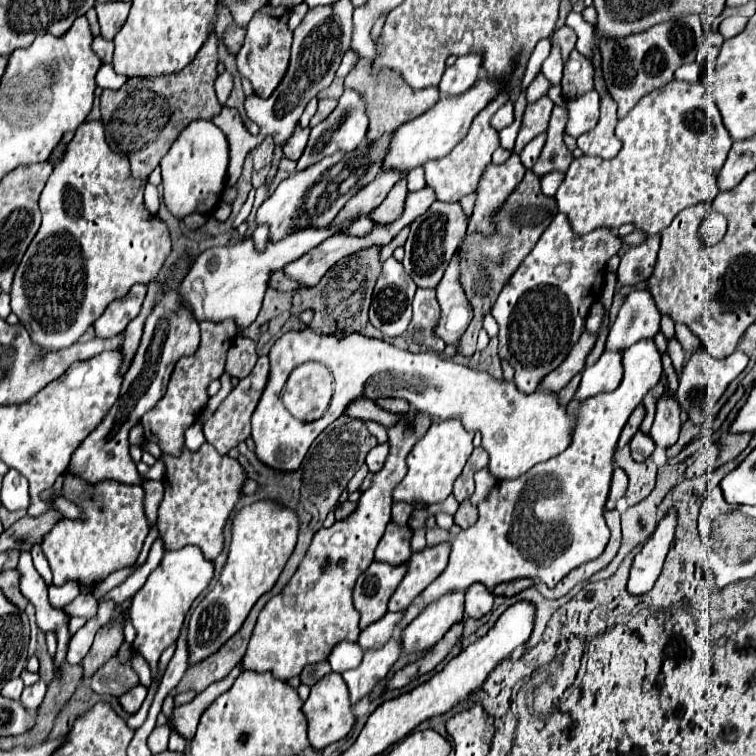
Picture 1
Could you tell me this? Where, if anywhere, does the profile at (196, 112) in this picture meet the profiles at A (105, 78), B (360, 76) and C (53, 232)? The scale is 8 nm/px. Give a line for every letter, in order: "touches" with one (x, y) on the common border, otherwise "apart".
A: touches (118, 89)
B: apart
C: touches (119, 152)

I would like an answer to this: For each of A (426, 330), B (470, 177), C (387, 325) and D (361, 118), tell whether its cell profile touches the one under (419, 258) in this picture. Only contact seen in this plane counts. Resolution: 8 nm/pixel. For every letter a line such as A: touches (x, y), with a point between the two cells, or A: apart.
A: touches (426, 289)
B: touches (446, 201)
C: touches (409, 275)
D: apart

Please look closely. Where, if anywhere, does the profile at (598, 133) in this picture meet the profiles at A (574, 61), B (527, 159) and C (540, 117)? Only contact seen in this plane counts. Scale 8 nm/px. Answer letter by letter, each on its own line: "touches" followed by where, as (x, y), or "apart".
A: touches (593, 81)
B: apart
C: apart

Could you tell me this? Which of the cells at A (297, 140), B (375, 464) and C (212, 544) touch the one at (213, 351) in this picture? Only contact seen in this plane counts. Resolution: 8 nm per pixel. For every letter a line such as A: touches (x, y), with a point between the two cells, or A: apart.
A: apart
B: apart
C: touches (174, 455)

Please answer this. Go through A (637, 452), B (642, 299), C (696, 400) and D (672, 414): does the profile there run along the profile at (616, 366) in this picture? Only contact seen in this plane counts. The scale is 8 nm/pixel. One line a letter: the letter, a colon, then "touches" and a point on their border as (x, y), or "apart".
A: apart
B: touches (613, 350)
C: apart
D: apart

